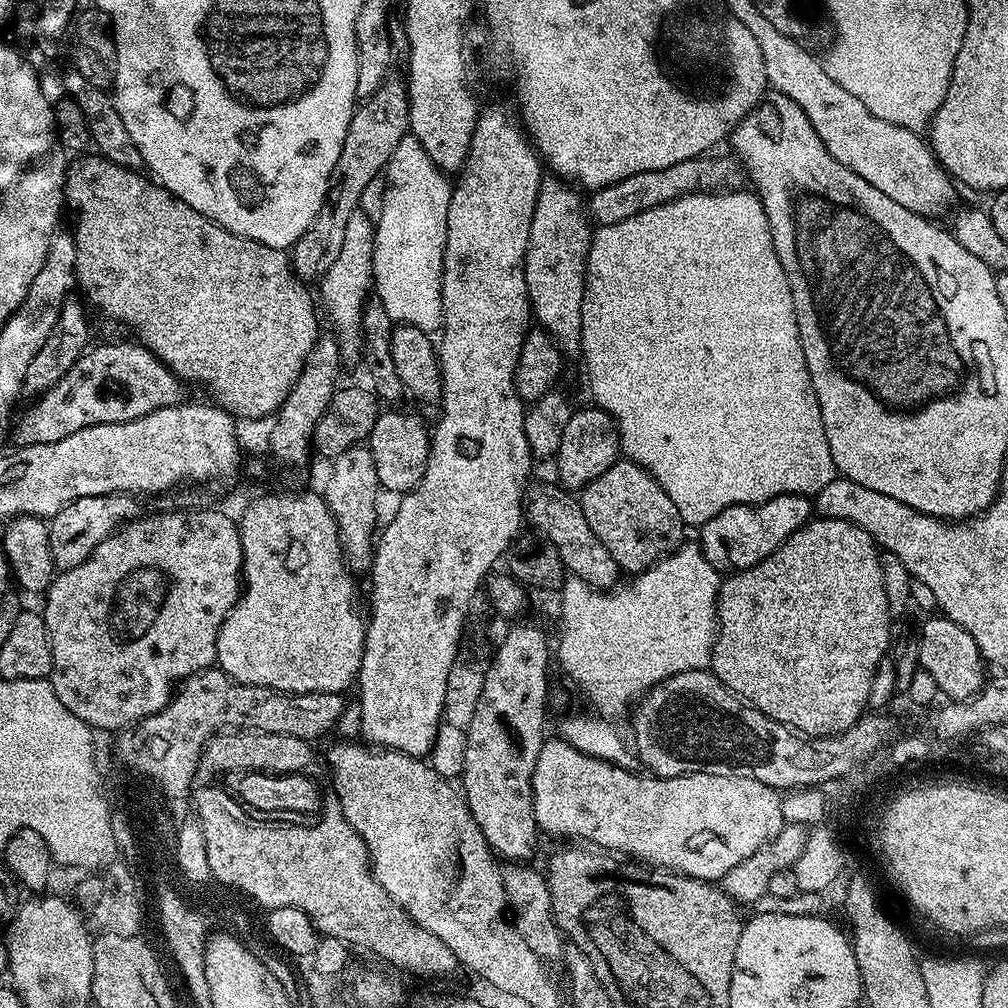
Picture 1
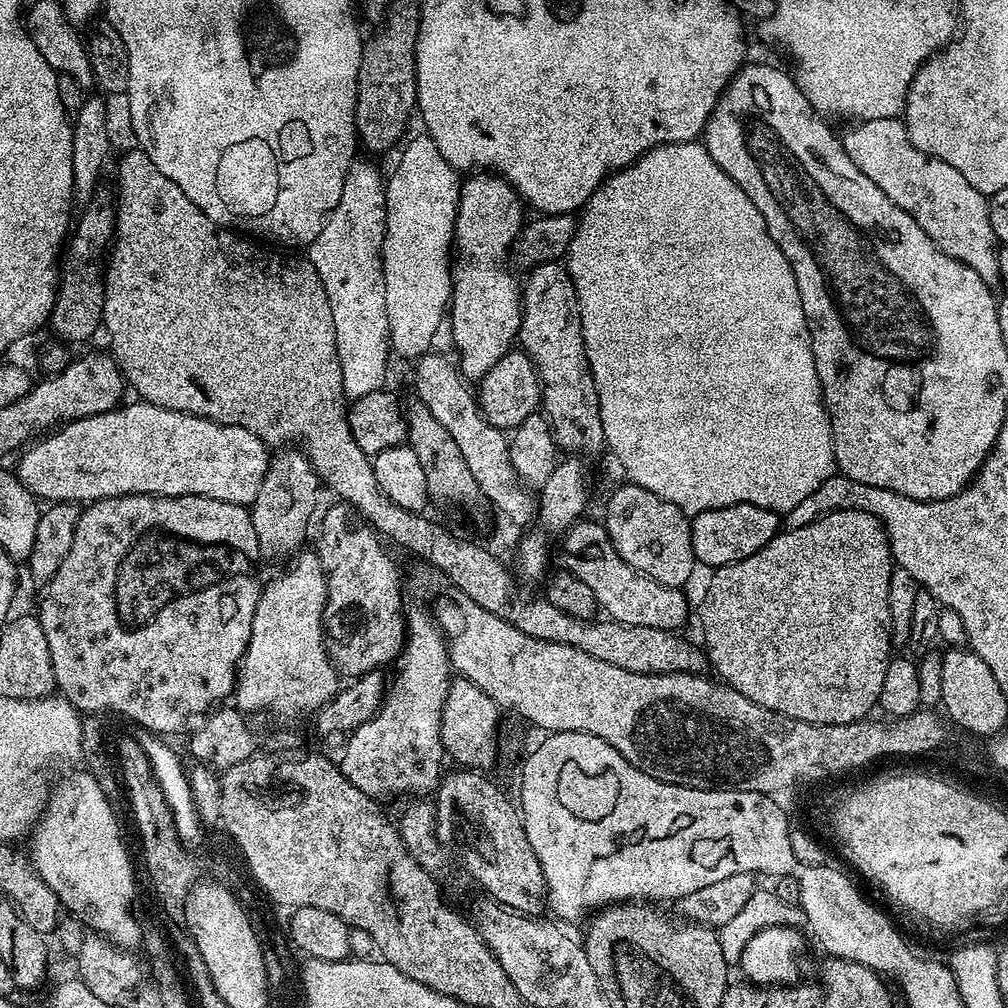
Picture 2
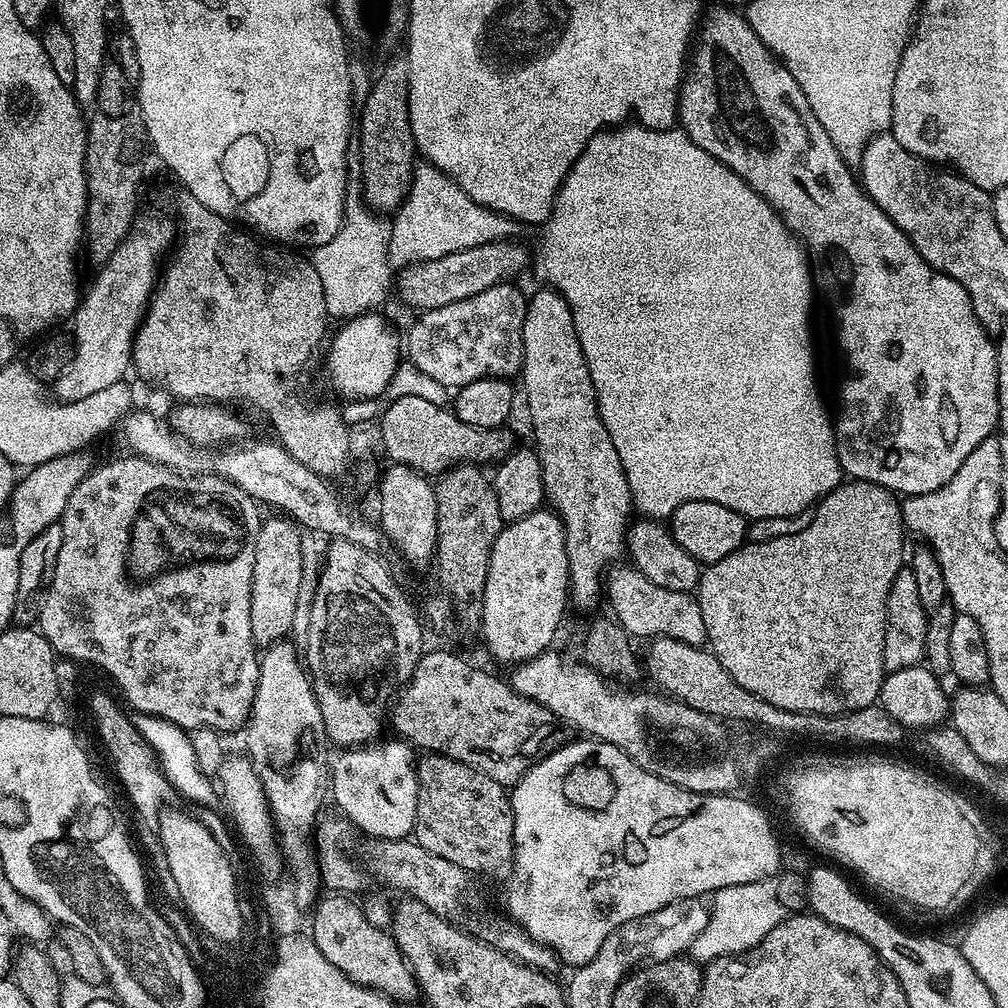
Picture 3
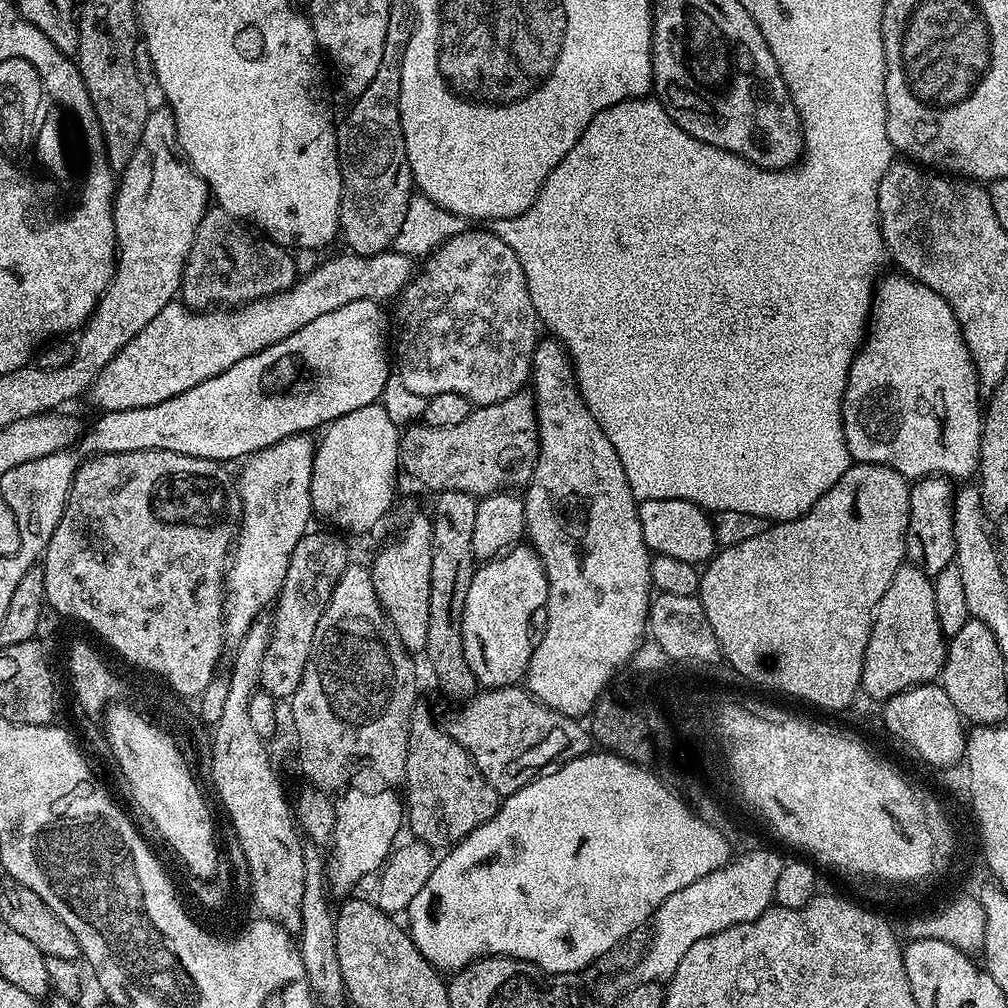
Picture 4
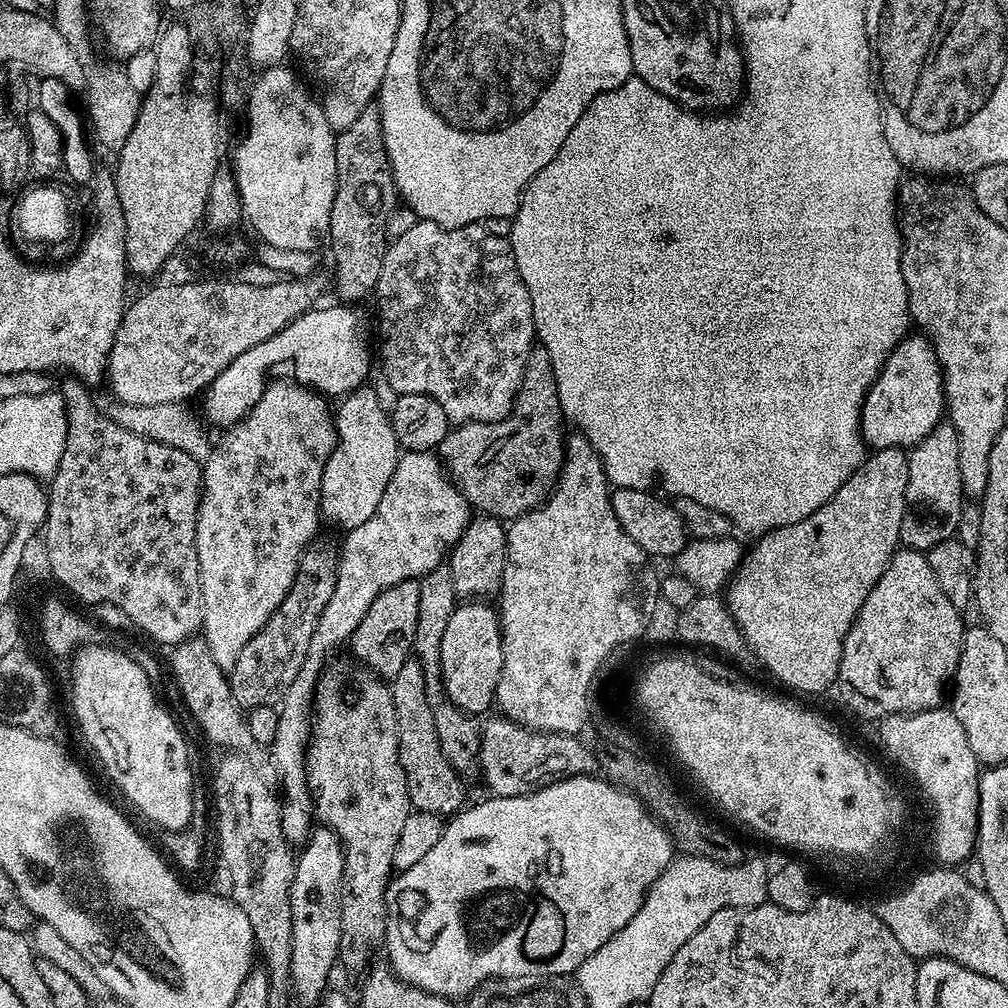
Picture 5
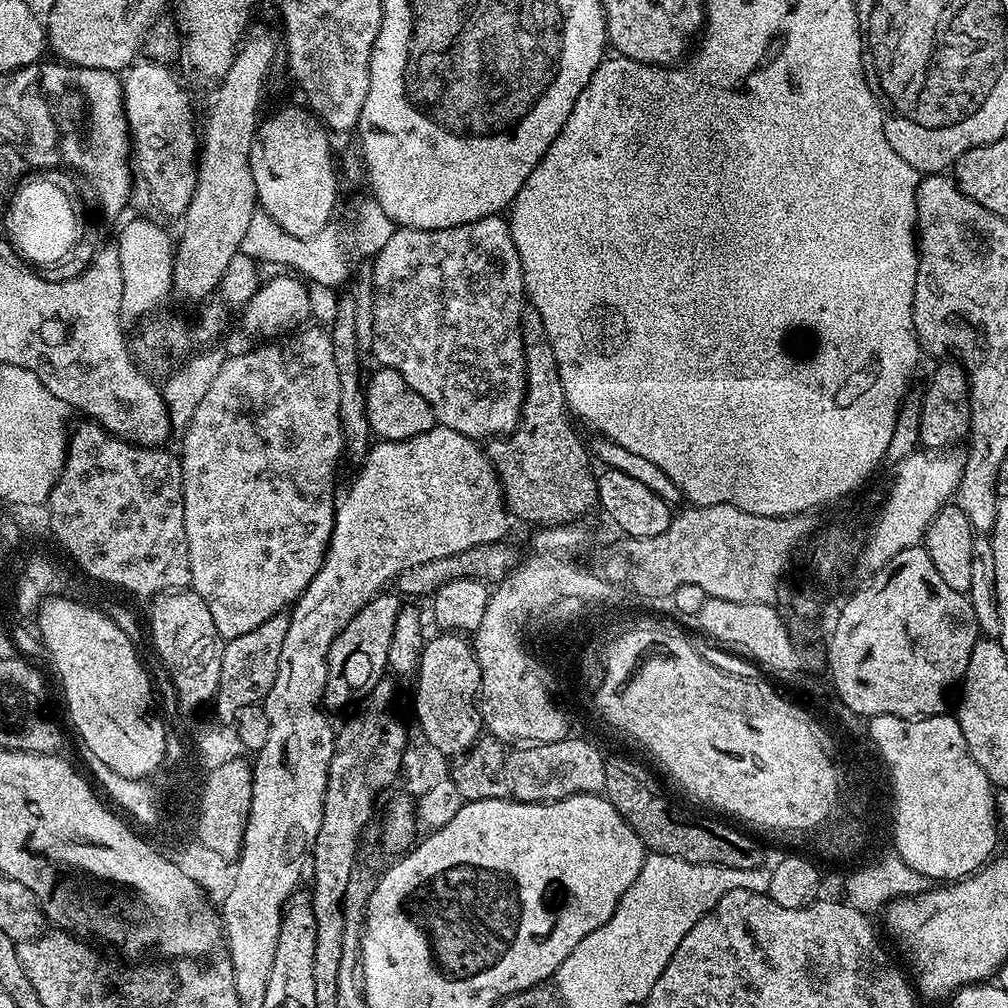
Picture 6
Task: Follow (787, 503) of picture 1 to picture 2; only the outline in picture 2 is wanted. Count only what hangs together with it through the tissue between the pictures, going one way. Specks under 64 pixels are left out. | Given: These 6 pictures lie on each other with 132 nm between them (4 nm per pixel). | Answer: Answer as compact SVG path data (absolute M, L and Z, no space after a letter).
M735 504L718 510L706 510L691 517L691 521L696 559L701 565L709 564L709 569L712 570L733 564L742 558L750 558L750 554L762 550L762 546L774 539L782 528L781 513L753 504Z

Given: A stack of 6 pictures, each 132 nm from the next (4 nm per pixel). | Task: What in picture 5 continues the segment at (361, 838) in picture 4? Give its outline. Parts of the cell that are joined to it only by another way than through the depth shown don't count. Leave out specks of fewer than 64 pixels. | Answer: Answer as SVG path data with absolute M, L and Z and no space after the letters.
M316 826L303 845L304 853L295 857L296 869L290 888L290 908L293 914L293 946L290 954L292 963L292 992L304 1004L319 1005L321 996L329 987L328 975L338 964L342 942L342 894L344 893L344 846L340 837L329 828Z

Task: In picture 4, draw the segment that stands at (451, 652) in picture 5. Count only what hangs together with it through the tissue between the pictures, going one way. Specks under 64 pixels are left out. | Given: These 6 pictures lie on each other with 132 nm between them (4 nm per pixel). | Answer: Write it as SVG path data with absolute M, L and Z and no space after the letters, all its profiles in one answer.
M513 546L503 556L497 556L495 560L481 563L477 567L474 578L470 578L470 591L466 593L466 610L462 610L462 650L466 666L470 666L481 689L516 686L525 679L534 647L532 619L536 611L539 608L541 611L547 602L548 579L535 548Z

